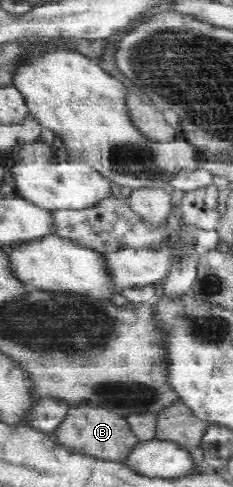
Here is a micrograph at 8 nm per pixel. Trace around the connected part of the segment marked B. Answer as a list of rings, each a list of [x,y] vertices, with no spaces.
[[[89,402],[69,409],[65,420],[59,424],[54,433],[61,444],[74,452],[120,463],[125,463],[130,458],[134,448],[142,442],[138,436],[135,436],[126,417],[111,412],[102,404]]]

